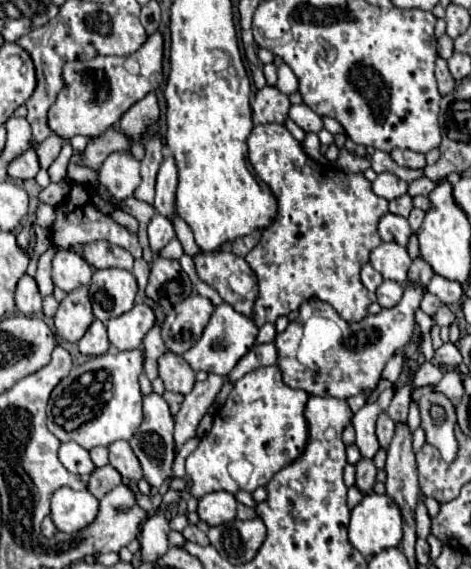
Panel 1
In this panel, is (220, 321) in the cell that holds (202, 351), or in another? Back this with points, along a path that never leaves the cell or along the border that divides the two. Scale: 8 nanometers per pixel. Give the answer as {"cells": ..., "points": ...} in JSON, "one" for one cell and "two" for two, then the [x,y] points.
{"cells":"one","points":[[206,336]]}

